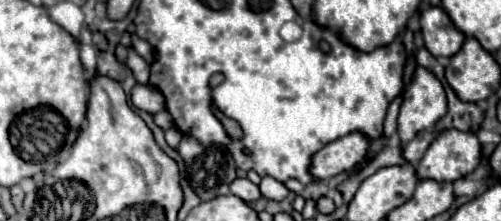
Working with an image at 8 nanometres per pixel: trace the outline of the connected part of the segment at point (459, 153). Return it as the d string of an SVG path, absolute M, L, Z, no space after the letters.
M446 129L434 139L416 167L420 179L456 181L472 173L482 157L482 145L472 131Z

